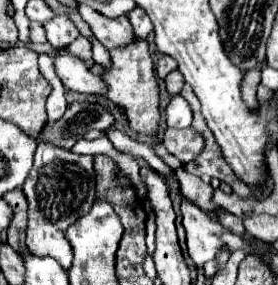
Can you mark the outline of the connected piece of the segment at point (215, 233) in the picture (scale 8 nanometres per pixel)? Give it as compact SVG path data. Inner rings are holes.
M185 200L181 204L181 212L183 212L183 226L187 232L189 256L197 268L203 268L205 262L213 260L221 246L229 246L231 252L243 248L249 254L253 254L253 250L247 246L247 242L241 236L235 236L227 228L209 220L205 212L193 202Z

